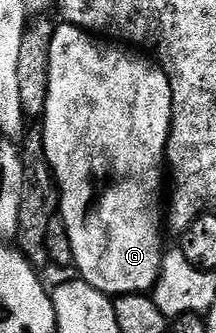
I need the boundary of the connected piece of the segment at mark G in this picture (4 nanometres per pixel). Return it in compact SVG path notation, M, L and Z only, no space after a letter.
M62 23L57 26L52 35L52 47L48 55L48 83L46 84L46 112L40 118L42 149L46 153L46 162L50 165L58 191L58 207L64 227L68 231L68 239L72 239L72 255L74 268L81 280L87 281L96 291L105 293L107 297L123 297L129 293L149 294L158 281L158 272L162 266L162 229L164 233L164 209L158 206L158 192L164 181L164 166L166 165L166 144L170 138L170 123L172 113L172 87L166 78L161 65L155 63L149 56L123 47L118 43L107 43L87 30L76 25Z

